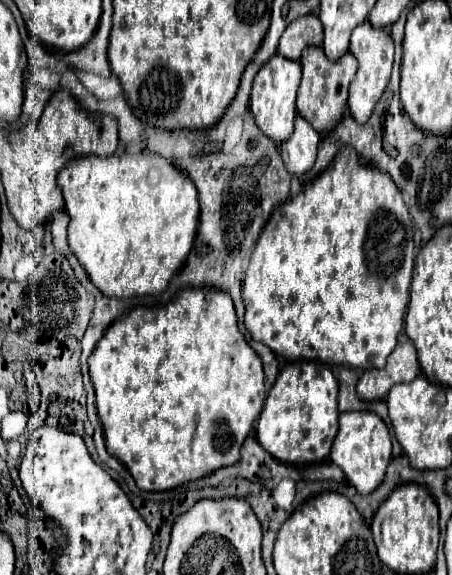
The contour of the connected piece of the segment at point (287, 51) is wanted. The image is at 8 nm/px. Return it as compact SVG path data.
M302 16L296 18L288 24L284 30L280 44L278 44L278 54L288 56L292 60L300 60L300 54L306 46L320 46L322 44L322 24L316 16Z

